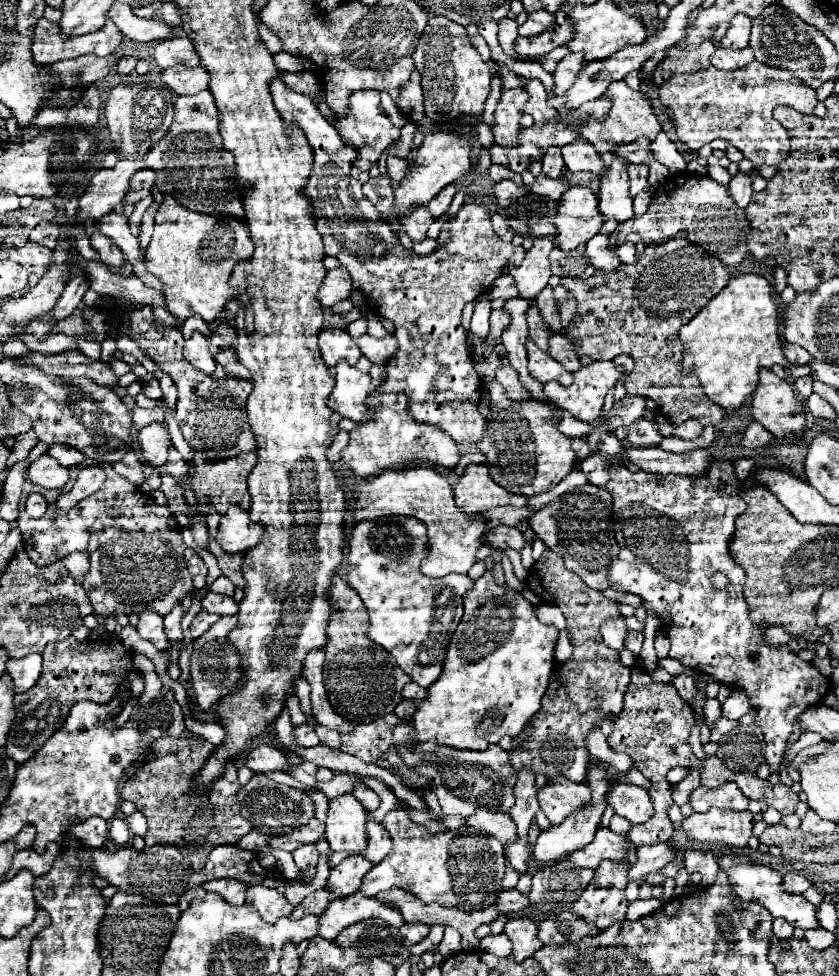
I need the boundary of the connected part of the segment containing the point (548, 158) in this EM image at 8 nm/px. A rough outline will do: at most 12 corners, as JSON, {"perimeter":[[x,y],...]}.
{"perimeter":[[548,148],[544,174],[558,178],[564,170],[560,148]]}

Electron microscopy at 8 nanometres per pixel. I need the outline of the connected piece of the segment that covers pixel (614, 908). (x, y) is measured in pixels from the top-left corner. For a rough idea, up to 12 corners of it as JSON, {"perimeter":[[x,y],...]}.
{"perimeter":[[604,860],[572,912],[598,930],[626,918],[630,864]]}

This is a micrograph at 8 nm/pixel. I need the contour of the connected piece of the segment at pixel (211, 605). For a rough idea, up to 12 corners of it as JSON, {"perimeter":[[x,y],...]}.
{"perimeter":[[208,592],[202,600],[206,612],[232,616],[238,602],[232,596]]}

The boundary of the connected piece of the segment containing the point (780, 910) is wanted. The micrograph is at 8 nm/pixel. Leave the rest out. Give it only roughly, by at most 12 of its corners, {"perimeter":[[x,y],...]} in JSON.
{"perimeter":[[722,856],[742,900],[758,900],[794,928],[818,930],[818,908],[782,892],[782,876],[748,860]]}

